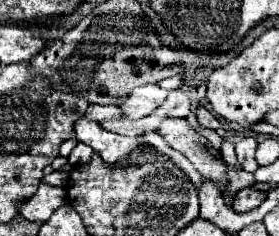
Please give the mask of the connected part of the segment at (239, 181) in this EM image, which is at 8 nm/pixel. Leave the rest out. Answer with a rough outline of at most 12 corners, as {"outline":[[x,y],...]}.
{"outline":[[228,169],[230,183],[224,191],[226,205],[232,203],[232,195],[244,187],[256,185],[252,173],[240,169]]}

